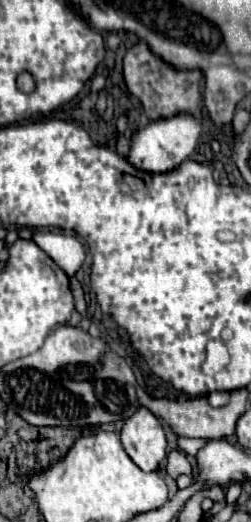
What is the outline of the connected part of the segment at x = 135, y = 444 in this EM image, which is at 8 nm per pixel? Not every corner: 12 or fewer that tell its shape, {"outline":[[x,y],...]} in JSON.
{"outline":[[139,408],[121,444],[145,472],[159,468],[167,438],[157,416]]}

